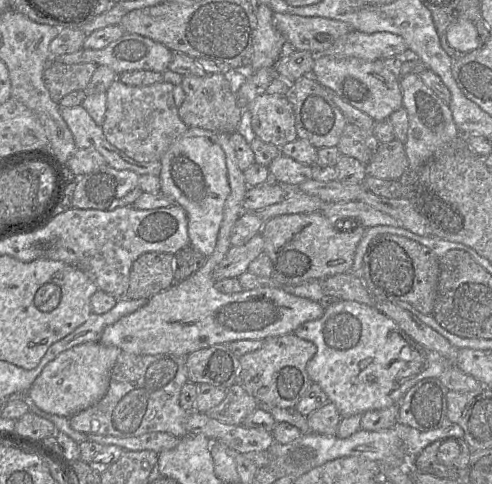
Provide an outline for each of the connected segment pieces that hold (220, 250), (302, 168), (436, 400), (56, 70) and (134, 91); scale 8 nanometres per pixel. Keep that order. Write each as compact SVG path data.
M216 133L216 138L225 153L230 194L224 204L223 220L218 233L216 247L213 253L206 258L205 263L188 278L174 282L166 290L146 300L145 304L133 313L119 319L107 326L100 337L100 343L115 346L121 351L136 355L172 354L186 357L188 354L216 344L229 344L237 340L258 340L293 333L300 325L308 321L321 318L325 308L320 303L301 298L287 292L283 287L262 287L252 290L243 290L239 293L225 294L215 288L213 279L214 268L226 256L230 244L231 230L244 212L242 204L249 189L243 171L239 169L237 159L231 142L231 134Z
M282 153L268 166L270 177L282 186L298 186L312 179L312 166L306 165Z
M439 378L420 380L400 401L398 422L420 431L439 428L447 418L447 392Z
M51 60L42 76L51 99L59 104L67 94L85 90L97 66L94 63L64 64Z
M116 78L106 92L102 132L107 141L138 162L160 161L172 143L188 126L180 119L173 86L161 81L149 86L127 86Z

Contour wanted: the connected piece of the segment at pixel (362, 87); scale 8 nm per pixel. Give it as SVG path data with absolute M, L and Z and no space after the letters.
M319 54L315 56L312 76L322 86L376 122L388 119L393 112L403 107L400 79L385 67L383 60L365 61Z

